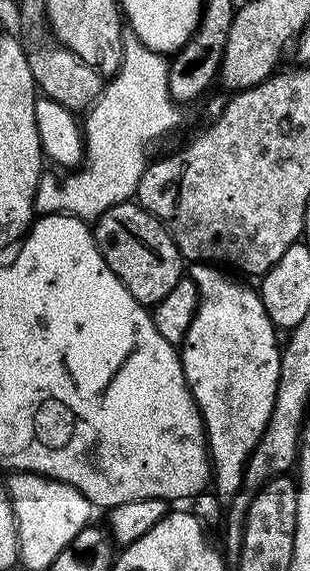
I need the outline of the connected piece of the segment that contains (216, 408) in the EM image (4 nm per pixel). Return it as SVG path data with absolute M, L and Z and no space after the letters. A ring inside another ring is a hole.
M193 262L189 266L188 276L198 287L199 305L180 346L183 373L199 407L208 439L212 488L224 507L230 505L243 488L244 468L249 455L260 442L269 422L277 393L278 375L281 373L282 352L280 341L276 339L278 331L266 313L259 292L253 286L250 288L234 281L226 273L229 272L205 262Z

